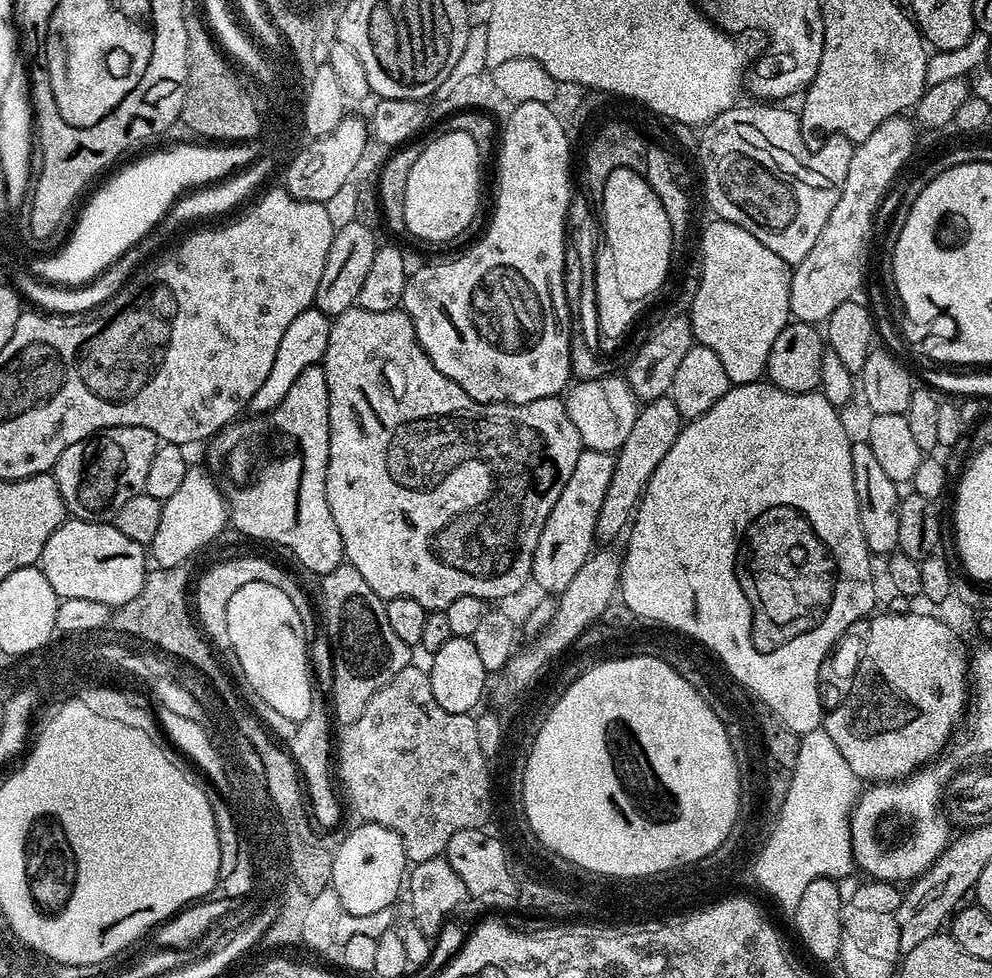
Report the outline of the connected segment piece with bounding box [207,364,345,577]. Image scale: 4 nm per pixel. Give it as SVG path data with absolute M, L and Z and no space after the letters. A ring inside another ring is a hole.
M315 364L302 370L278 406L274 406L270 412L249 417L249 420L240 418L228 424L207 445L208 456L212 459L211 471L218 474L218 483L226 493L231 527L236 527L244 536L269 540L280 548L289 548L302 567L316 572L317 577L324 576L345 563L345 559L342 534L338 534L334 514L330 514L330 502L326 502L326 470L330 458L330 394L323 367Z

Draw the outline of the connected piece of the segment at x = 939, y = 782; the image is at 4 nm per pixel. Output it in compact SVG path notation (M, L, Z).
M937 759L905 780L876 782L861 791L851 817L852 850L855 867L864 871L865 877L895 886L899 880L914 881L948 847L949 817L946 812L944 817L940 803L945 803L954 767L944 759Z

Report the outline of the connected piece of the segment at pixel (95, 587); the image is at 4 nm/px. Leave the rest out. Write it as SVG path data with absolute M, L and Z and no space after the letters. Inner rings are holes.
M65 519L46 542L38 561L50 586L54 586L60 598L90 598L90 602L102 602L119 606L133 600L142 590L146 567L145 545L126 538L112 522Z

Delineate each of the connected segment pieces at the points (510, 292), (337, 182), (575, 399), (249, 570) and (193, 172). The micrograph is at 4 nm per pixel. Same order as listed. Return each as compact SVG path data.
M522 102L515 105L513 113L508 120L503 121L504 133L500 136L500 153L496 156L496 209L492 212L492 225L488 228L488 233L473 246L469 252L461 254L457 260L448 260L445 264L428 264L425 268L420 268L411 273L408 277L406 294L404 295L403 311L407 312L409 318L414 322L414 330L422 350L470 398L474 398L483 404L525 404L534 402L538 398L550 398L560 396L569 387L572 371L570 370L570 342L574 325L568 321L568 311L570 305L564 293L564 227L569 227L568 203L572 201L574 189L572 189L572 148L573 145L566 138L565 131L561 129L561 124L551 113L550 104L542 102Z
M352 114L345 115L342 122L328 136L313 138L303 145L304 149L288 164L288 173L282 180L288 193L299 200L324 203L353 179L352 171L360 164L364 151L370 145L368 125Z
M615 374L573 383L567 389L566 403L570 422L574 422L578 430L581 445L590 450L613 454L620 451L622 442L626 442L638 411L638 401L627 379Z
M236 556L233 558L233 560L220 560L217 562L216 565L213 566L213 568L206 569L205 572L201 574L200 581L198 581L197 584L195 581L194 584L194 616L195 619L198 621L199 627L202 629L205 637L207 637L209 641L214 636L216 636L216 639L211 642L212 644L214 644L217 640L230 640L230 634L226 630L226 606L230 606L230 598L234 598L234 594L236 593L236 591L242 590L242 586L246 586L250 582L266 582L270 586L278 586L278 590L282 590L282 594L286 594L287 596L292 597L292 601L294 602L294 604L304 604L305 600L310 598L309 593L307 591L303 591L302 589L300 589L299 586L296 585L295 582L292 581L291 578L288 577L287 574L279 568L278 565L271 564L271 562L268 561L267 558L264 556Z
M244 142L235 146L196 143L200 144L180 144L177 148L152 152L126 165L121 172L113 171L113 176L92 197L87 197L88 205L79 209L78 219L60 248L64 249L45 255L45 260L34 261L31 271L39 279L57 286L87 284L106 266L110 266L114 258L147 236L181 196L201 186L215 185L254 160L248 149L251 147Z

